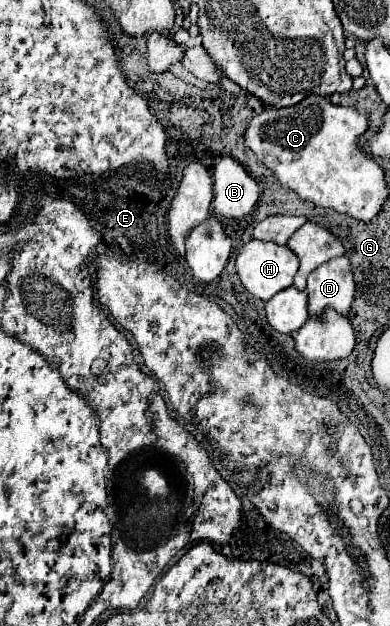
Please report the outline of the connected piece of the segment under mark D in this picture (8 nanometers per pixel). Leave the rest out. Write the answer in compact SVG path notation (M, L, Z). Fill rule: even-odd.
M336 257L314 269L308 277L306 291L310 317L322 317L326 309L334 309L346 317L354 299L354 279L348 257Z

